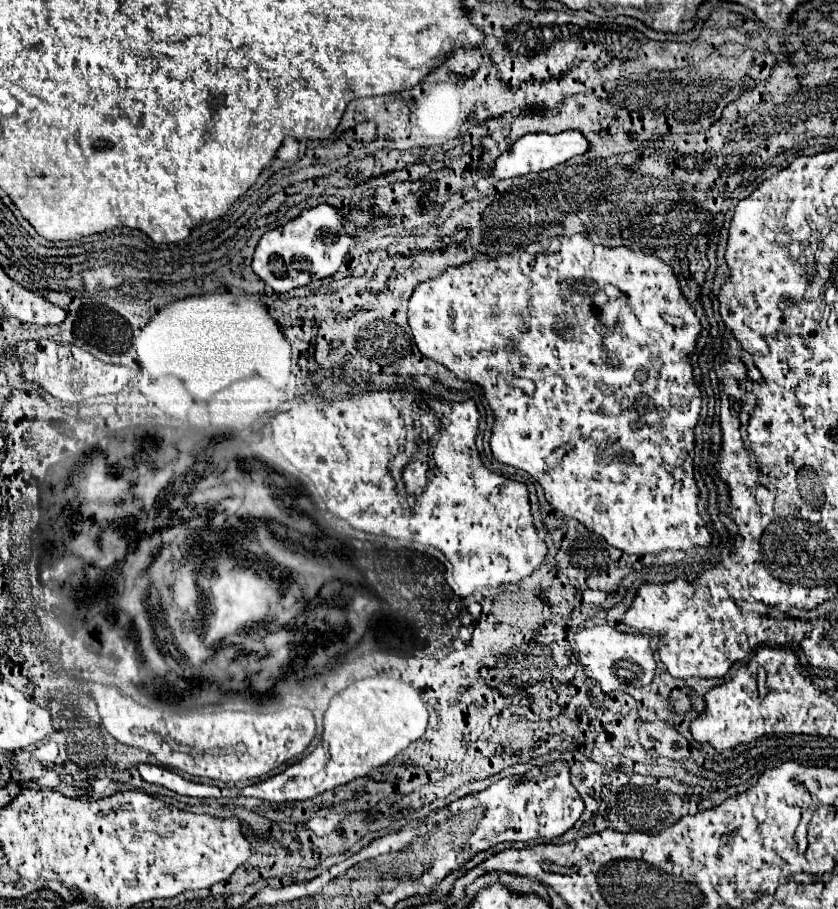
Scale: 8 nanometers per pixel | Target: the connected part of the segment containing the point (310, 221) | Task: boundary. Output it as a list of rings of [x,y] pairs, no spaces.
[[[320,204],[312,210],[304,210],[298,218],[294,218],[286,226],[266,232],[256,246],[252,270],[270,288],[274,288],[278,294],[284,294],[292,288],[306,286],[312,280],[332,276],[340,268],[350,242],[352,238],[344,232],[336,208]]]

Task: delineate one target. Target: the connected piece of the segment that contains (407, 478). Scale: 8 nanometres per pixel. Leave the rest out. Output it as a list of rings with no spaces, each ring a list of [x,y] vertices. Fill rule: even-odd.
[[[422,460],[410,462],[402,474],[402,478],[406,482],[406,492],[414,492],[414,490],[422,488],[426,484],[426,474],[428,474],[428,464],[424,464]]]

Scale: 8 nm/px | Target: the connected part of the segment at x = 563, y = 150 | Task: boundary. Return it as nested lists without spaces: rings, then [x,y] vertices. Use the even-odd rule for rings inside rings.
[[[566,130],[560,132],[556,136],[550,134],[526,134],[522,138],[518,138],[514,142],[514,146],[510,150],[506,150],[504,154],[500,154],[496,158],[496,166],[492,168],[492,178],[494,180],[502,180],[502,178],[514,178],[514,176],[524,176],[530,172],[542,172],[542,170],[550,170],[574,156],[580,156],[584,152],[588,152],[590,144],[584,138],[584,134],[580,130]]]

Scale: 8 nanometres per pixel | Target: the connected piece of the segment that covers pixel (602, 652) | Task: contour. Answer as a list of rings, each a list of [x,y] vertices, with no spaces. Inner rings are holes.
[[[610,626],[582,628],[576,632],[576,646],[586,676],[596,680],[604,692],[622,690],[626,686],[648,686],[654,678],[656,662],[650,648],[650,636],[646,634],[622,634]]]

